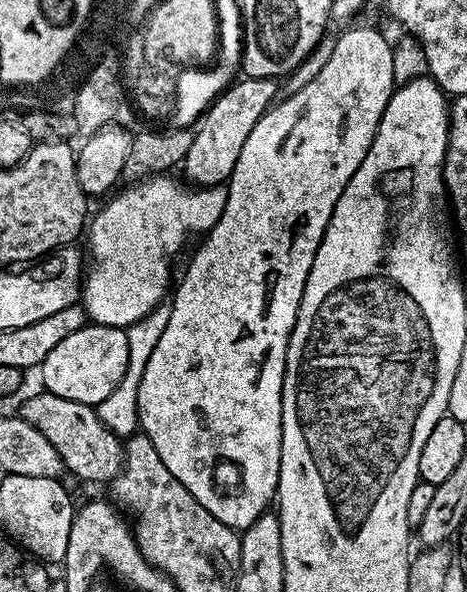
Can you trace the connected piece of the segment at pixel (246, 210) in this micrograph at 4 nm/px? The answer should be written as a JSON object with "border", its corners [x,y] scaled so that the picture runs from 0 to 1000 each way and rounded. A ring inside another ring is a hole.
{"border":[[[752,49],[734,56],[717,69],[700,105],[634,154],[625,164],[608,162],[595,174],[565,191],[563,199],[533,221],[533,235],[525,235],[525,248],[516,248],[516,262],[507,262],[507,275],[495,291],[495,304],[484,307],[486,341],[482,356],[473,356],[473,370],[439,395],[426,422],[409,434],[392,470],[381,470],[364,503],[366,530],[353,559],[338,573],[319,610],[310,615],[308,632],[293,660],[293,694],[298,696],[296,723],[336,755],[336,769],[345,769],[345,782],[370,796],[370,802],[473,883],[490,892],[518,897],[531,894],[561,867],[574,865],[572,853],[591,845],[597,823],[597,791],[602,789],[602,742],[606,740],[606,635],[615,611],[615,588],[623,561],[636,539],[636,525],[645,512],[645,498],[653,492],[653,478],[662,471],[662,458],[670,451],[670,438],[679,431],[679,417],[692,407],[704,370],[722,350],[722,336],[730,336],[730,323],[756,302],[764,282],[773,282],[773,269],[790,255],[799,235],[807,228],[807,215],[816,208],[816,194],[824,194],[824,181],[839,157],[850,149],[842,127],[842,76],[827,69],[803,49]],[[478,784],[495,785],[495,826],[484,826],[486,813],[478,807]]]}

